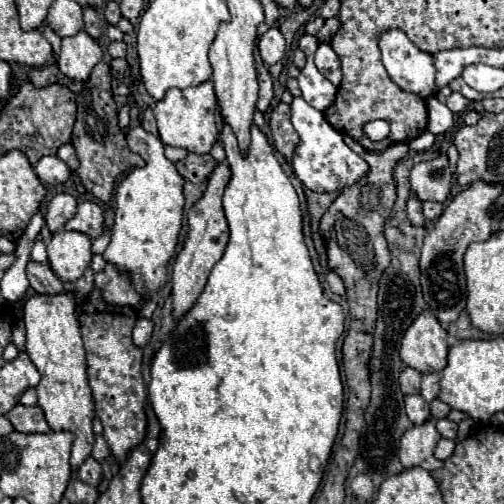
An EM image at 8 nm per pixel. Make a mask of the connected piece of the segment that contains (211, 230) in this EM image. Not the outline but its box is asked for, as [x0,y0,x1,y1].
[172,164,232,320]

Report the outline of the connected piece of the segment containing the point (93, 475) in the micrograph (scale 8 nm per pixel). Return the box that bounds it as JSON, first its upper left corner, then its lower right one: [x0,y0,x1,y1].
[78,456,102,486]

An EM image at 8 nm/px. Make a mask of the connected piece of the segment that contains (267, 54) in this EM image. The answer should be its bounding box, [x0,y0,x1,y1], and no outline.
[258,28,286,66]

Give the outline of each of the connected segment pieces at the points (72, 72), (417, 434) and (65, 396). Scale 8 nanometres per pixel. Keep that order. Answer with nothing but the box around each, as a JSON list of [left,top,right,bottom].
[[58,30,104,82],[398,420,442,470],[24,294,94,470]]

